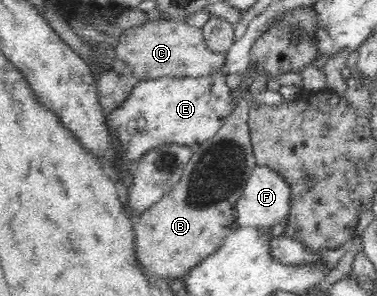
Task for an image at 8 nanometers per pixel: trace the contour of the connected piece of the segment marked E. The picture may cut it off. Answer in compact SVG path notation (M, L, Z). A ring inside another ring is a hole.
M108 70L106 73L94 72L94 80L97 83L101 108L108 114L108 127L116 133L120 152L124 153L123 163L126 170L130 170L150 149L163 144L176 143L195 147L206 142L220 130L228 114L234 110L234 106L230 104L231 88L226 85L226 76L217 71L198 78L164 76L151 81L140 81L126 71L118 75L116 71Z

